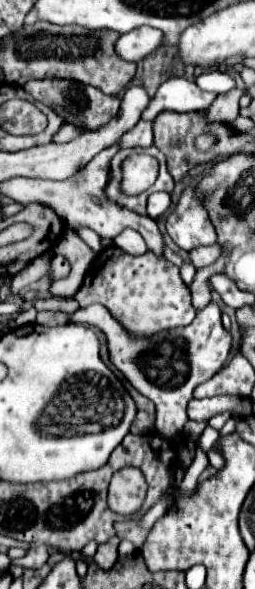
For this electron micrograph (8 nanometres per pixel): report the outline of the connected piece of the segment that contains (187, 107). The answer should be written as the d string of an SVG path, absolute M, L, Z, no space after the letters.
M173 77L167 79L151 99L149 107L143 111L141 119L155 119L163 111L175 111L175 113L189 113L189 111L201 111L207 109L213 103L215 95L207 93L197 87L197 83Z

